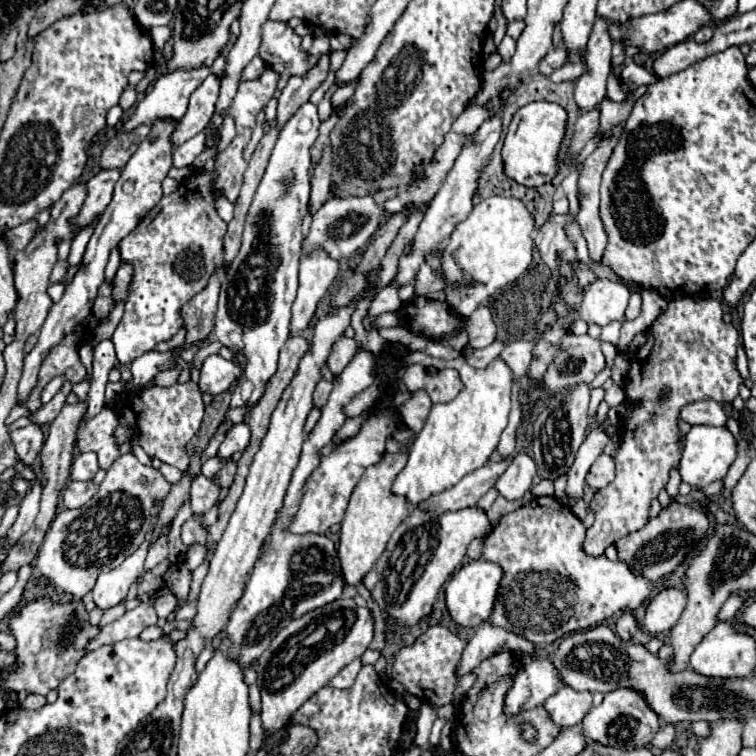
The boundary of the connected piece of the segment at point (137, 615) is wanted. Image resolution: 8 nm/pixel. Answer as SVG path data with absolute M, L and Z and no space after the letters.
M138 604L134 610L126 612L122 618L104 626L100 630L100 634L94 640L90 640L88 650L100 648L102 644L114 644L114 642L120 642L124 638L138 638L138 634L144 628L154 626L156 620L158 620L158 616L156 616L152 604Z

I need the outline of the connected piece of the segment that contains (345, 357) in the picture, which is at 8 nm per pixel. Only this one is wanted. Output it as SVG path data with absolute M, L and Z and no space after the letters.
M342 338L338 340L338 344L334 344L334 352L330 354L328 360L328 368L330 372L336 376L342 372L342 368L350 362L350 356L354 356L356 348L354 348L354 338Z

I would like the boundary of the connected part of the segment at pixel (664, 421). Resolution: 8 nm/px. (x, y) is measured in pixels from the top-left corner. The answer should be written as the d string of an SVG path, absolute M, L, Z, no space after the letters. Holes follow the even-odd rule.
M690 298L672 300L668 302L668 308L648 328L646 344L638 348L636 356L632 358L632 368L628 374L626 400L634 400L638 408L634 408L634 416L630 416L630 420L626 420L626 424L622 424L620 428L620 446L618 454L614 456L616 478L606 488L596 490L590 502L596 520L586 530L586 538L582 544L588 556L602 556L604 550L610 544L614 544L618 538L636 532L638 528L642 528L642 524L646 524L652 498L656 498L658 492L666 486L668 472L670 468L678 468L678 456L682 454L684 442L678 440L678 428L676 428L678 408L682 408L682 404L690 404L690 400L702 400L702 396L710 396L712 400L718 402L730 402L734 396L738 396L738 386L744 382L734 364L738 346L740 346L738 330L732 324L722 322L722 304L716 302L714 298L704 298L698 302ZM664 386L670 388L670 396L666 400L660 400L658 396Z

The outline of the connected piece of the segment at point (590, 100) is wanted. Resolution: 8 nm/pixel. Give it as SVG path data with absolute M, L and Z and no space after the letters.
M598 18L594 24L594 32L590 34L588 48L584 54L586 72L576 80L574 100L578 104L578 112L590 112L596 104L606 96L606 78L610 72L610 36L606 32L606 20Z

